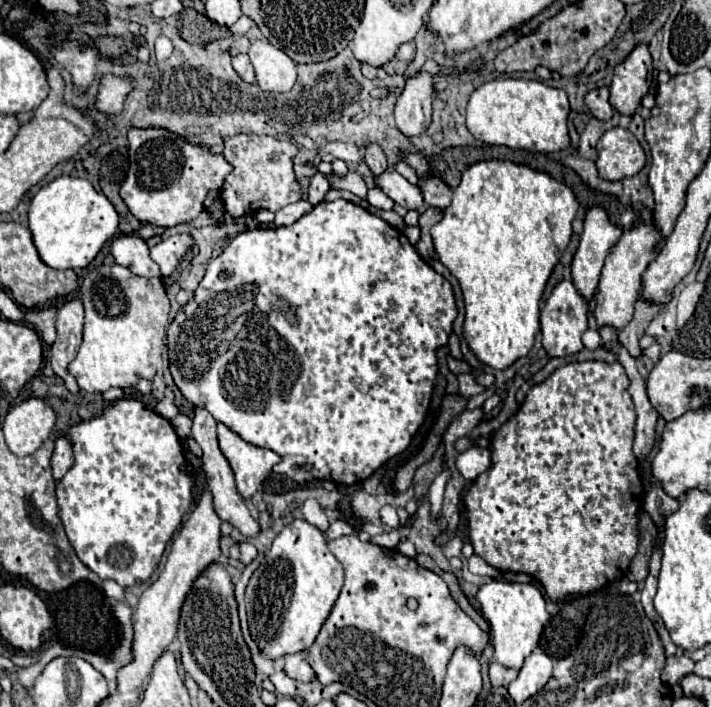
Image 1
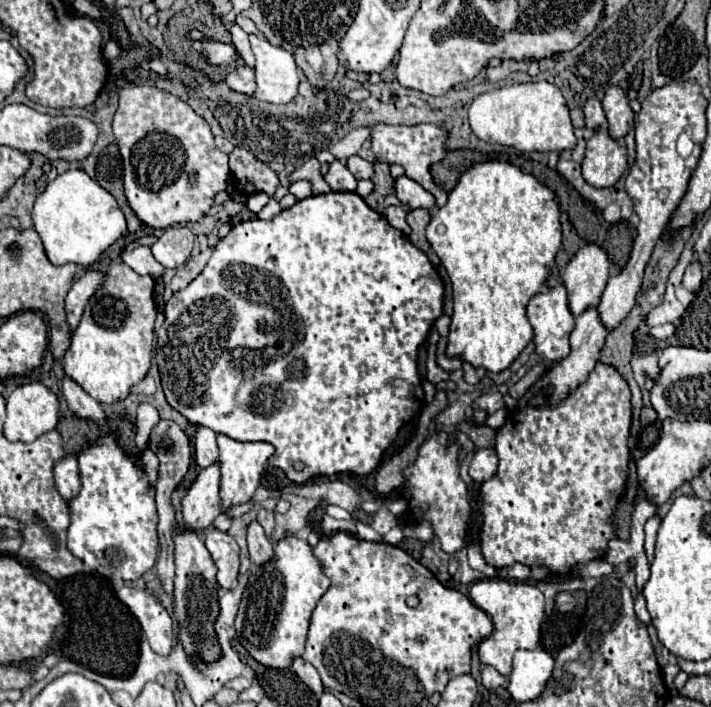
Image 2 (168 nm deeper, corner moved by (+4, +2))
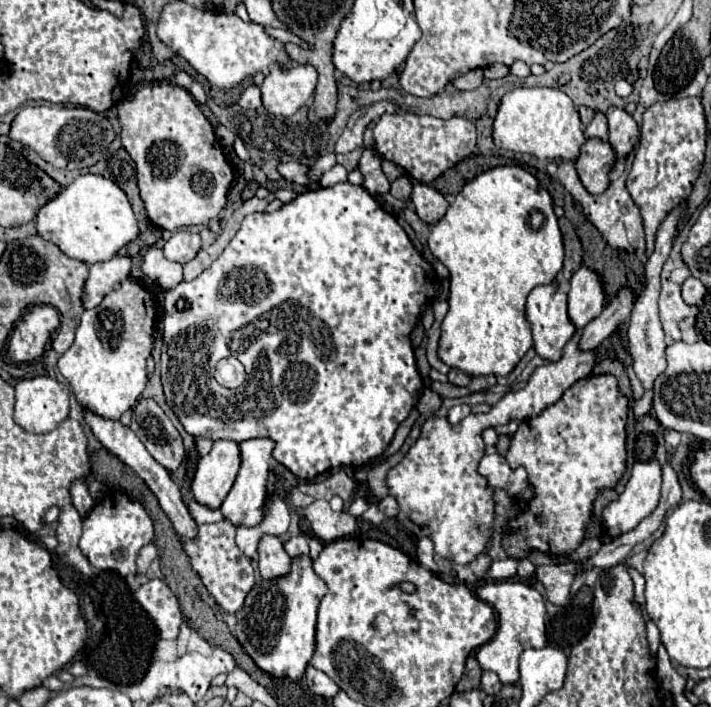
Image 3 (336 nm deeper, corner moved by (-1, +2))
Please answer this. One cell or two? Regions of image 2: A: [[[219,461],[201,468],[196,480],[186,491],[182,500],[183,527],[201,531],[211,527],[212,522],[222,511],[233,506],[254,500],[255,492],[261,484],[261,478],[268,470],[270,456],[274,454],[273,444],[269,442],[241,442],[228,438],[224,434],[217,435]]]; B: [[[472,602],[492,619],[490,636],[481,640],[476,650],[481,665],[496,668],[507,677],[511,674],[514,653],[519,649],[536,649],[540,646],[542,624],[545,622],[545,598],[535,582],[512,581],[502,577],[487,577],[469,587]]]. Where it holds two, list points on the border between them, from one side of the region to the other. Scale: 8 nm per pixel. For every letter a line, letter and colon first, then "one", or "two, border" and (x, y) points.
A: two, border (219, 461), (220, 484), (218, 495), (222, 510)
B: one

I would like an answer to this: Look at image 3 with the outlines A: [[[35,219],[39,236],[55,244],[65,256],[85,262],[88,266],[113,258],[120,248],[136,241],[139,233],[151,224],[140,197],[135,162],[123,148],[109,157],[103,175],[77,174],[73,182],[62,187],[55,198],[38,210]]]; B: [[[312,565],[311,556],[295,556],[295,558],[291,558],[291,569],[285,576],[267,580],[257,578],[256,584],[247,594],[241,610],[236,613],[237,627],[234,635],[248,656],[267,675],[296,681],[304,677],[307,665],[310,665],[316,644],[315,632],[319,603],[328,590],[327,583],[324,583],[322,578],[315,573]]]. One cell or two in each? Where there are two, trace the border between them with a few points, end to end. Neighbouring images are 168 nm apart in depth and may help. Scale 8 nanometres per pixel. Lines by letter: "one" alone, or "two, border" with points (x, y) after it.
A: two, border (101, 175), (112, 180), (125, 194), (140, 232)
B: one

